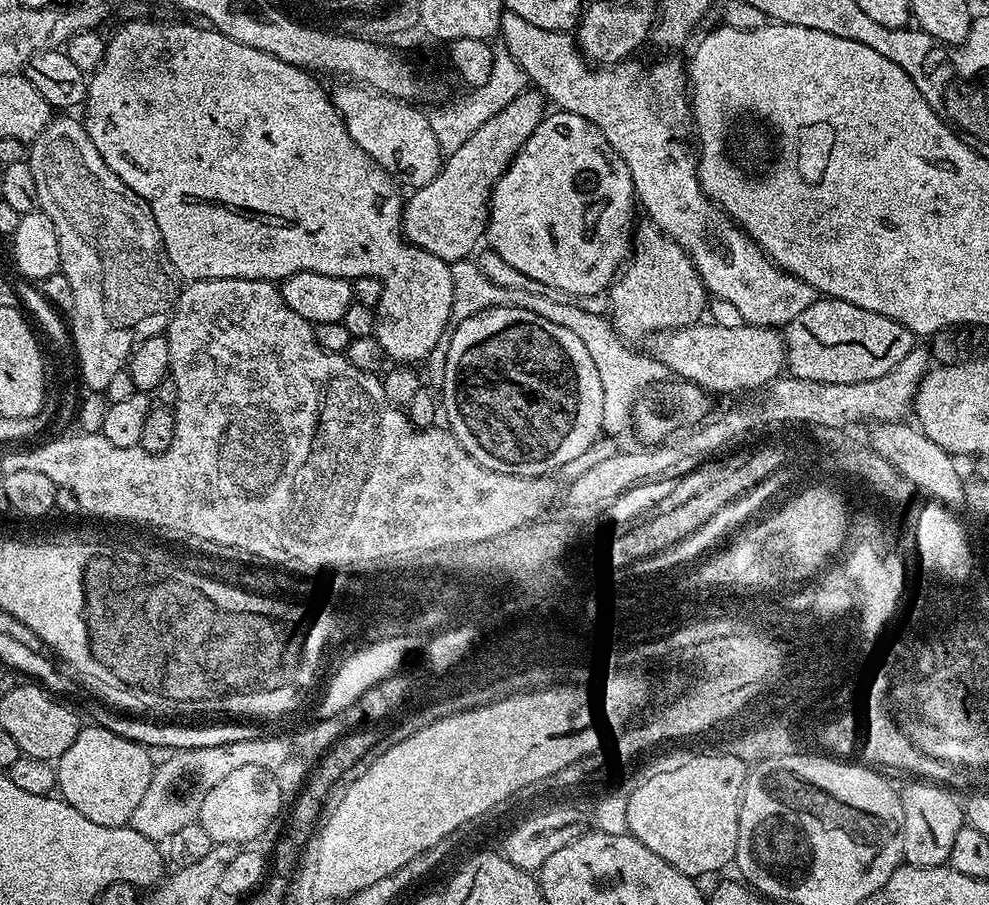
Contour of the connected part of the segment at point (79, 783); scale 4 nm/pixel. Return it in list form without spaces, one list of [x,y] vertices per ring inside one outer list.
[[[81,727],[70,742],[70,750],[62,754],[56,764],[56,786],[59,795],[78,814],[98,822],[98,826],[122,828],[131,821],[138,802],[146,798],[146,790],[154,771],[153,753],[137,740],[127,740],[108,728]]]

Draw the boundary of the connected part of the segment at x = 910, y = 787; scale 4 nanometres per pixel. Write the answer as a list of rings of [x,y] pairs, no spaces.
[[[935,782],[914,783],[918,784],[908,784],[899,789],[903,863],[923,868],[939,868],[947,865],[950,846],[954,846],[954,837],[960,828],[965,827],[964,809],[961,801],[956,801],[947,787]]]

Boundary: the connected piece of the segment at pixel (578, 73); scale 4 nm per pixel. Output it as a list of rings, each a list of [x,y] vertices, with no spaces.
[[[505,11],[500,18],[500,30],[498,33],[499,39],[505,46],[506,52],[513,56],[514,61],[526,72],[529,81],[549,101],[556,103],[557,109],[565,112],[573,112],[582,118],[586,118],[594,126],[600,128],[600,133],[606,138],[606,142],[612,147],[616,153],[622,158],[622,162],[626,162],[626,166],[632,172],[632,181],[634,182],[634,190],[636,198],[641,209],[648,211],[647,219],[658,225],[674,242],[678,242],[678,246],[682,246],[682,250],[694,262],[694,266],[698,270],[698,274],[702,278],[705,289],[715,298],[726,298],[726,302],[731,302],[732,305],[742,314],[742,318],[746,324],[753,324],[759,328],[774,328],[777,330],[783,329],[794,318],[798,318],[798,314],[802,314],[802,310],[809,308],[811,304],[815,304],[818,299],[818,293],[815,288],[810,287],[806,282],[802,282],[794,274],[785,272],[782,268],[777,268],[755,242],[748,236],[745,236],[741,231],[739,224],[735,220],[728,217],[727,212],[716,207],[709,200],[708,195],[702,190],[700,185],[700,176],[696,172],[698,163],[697,153],[688,145],[688,136],[690,140],[690,76],[686,71],[686,64],[680,60],[660,60],[657,64],[652,64],[648,69],[644,69],[642,65],[636,61],[636,58],[629,58],[621,63],[611,66],[593,66],[586,59],[580,46],[577,37],[570,32],[555,32],[554,30],[538,30],[538,26],[530,26],[530,22],[526,22],[522,18],[518,18],[518,14],[510,14]]]

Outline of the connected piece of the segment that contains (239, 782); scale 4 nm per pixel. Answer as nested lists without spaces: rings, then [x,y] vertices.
[[[258,765],[242,766],[203,793],[198,822],[213,844],[251,845],[271,826],[280,812],[282,793],[275,774]]]

